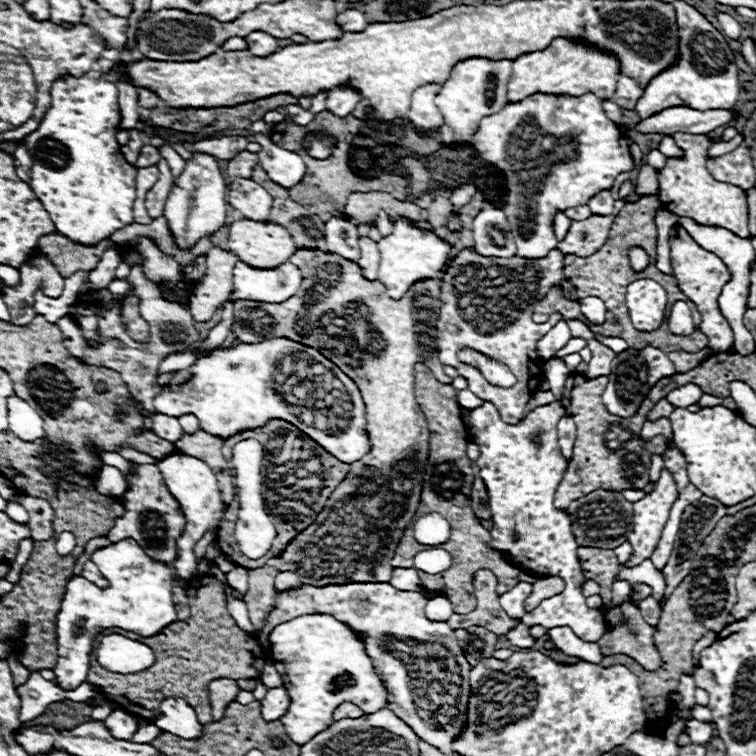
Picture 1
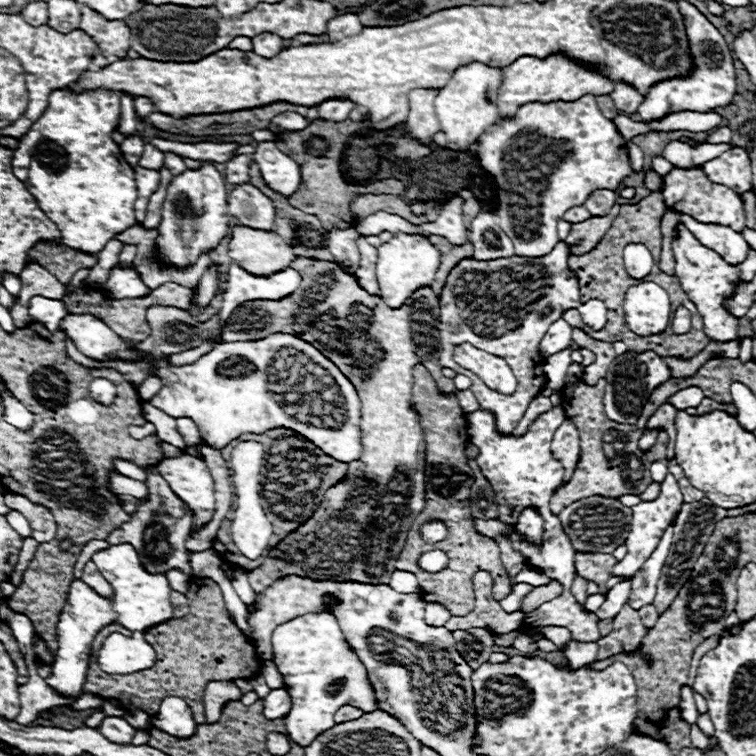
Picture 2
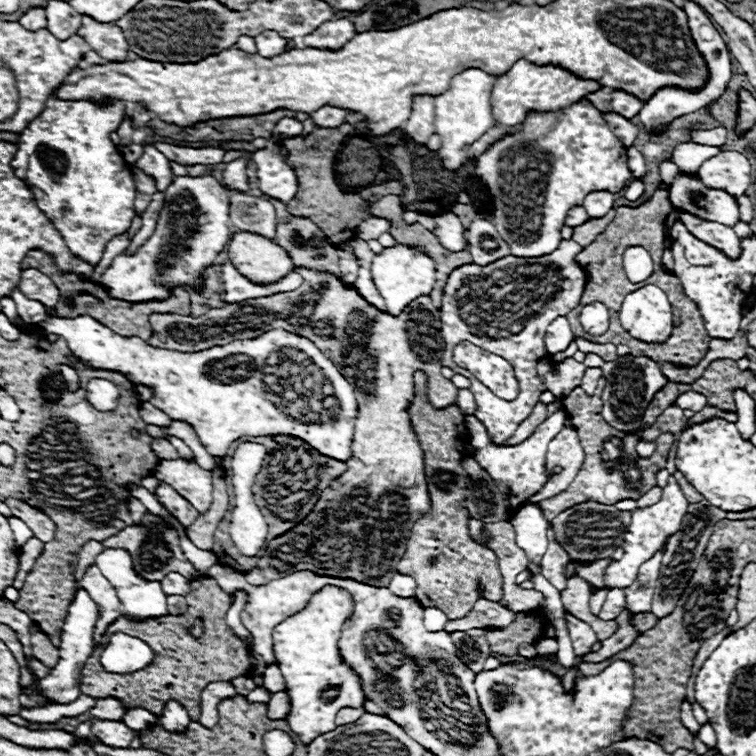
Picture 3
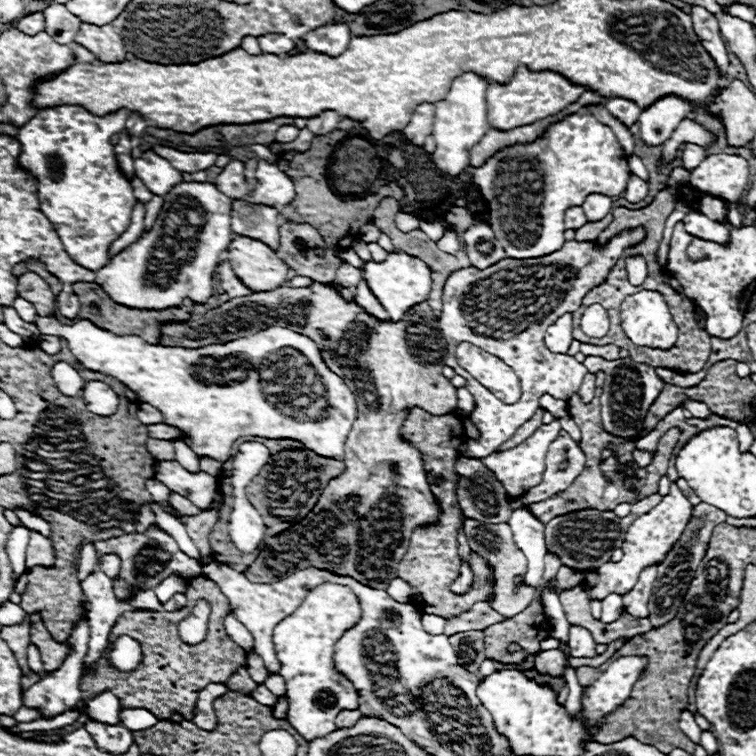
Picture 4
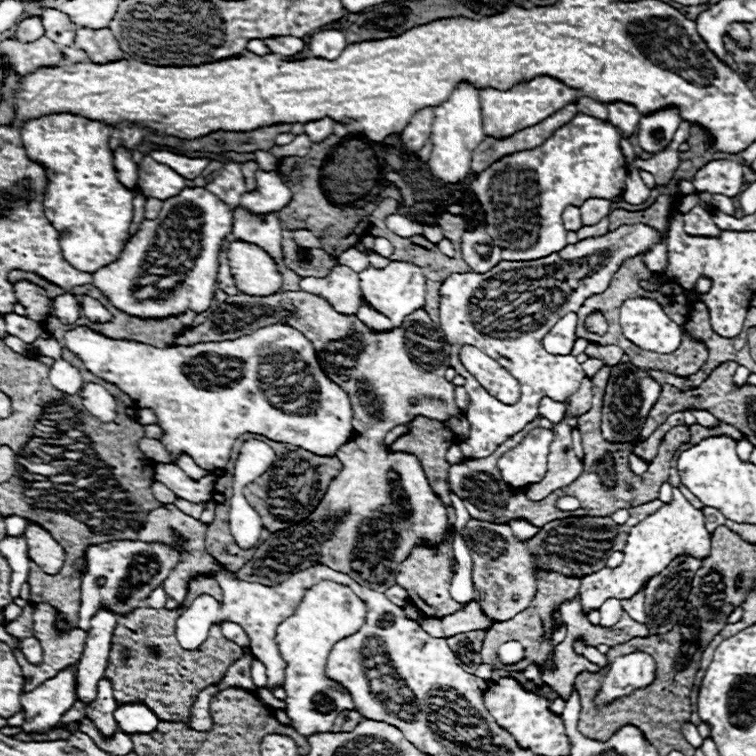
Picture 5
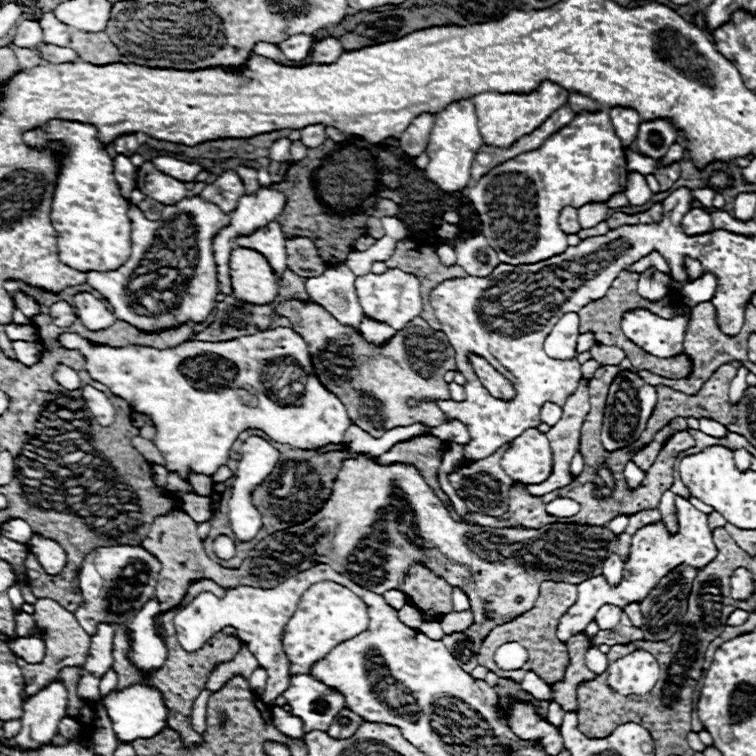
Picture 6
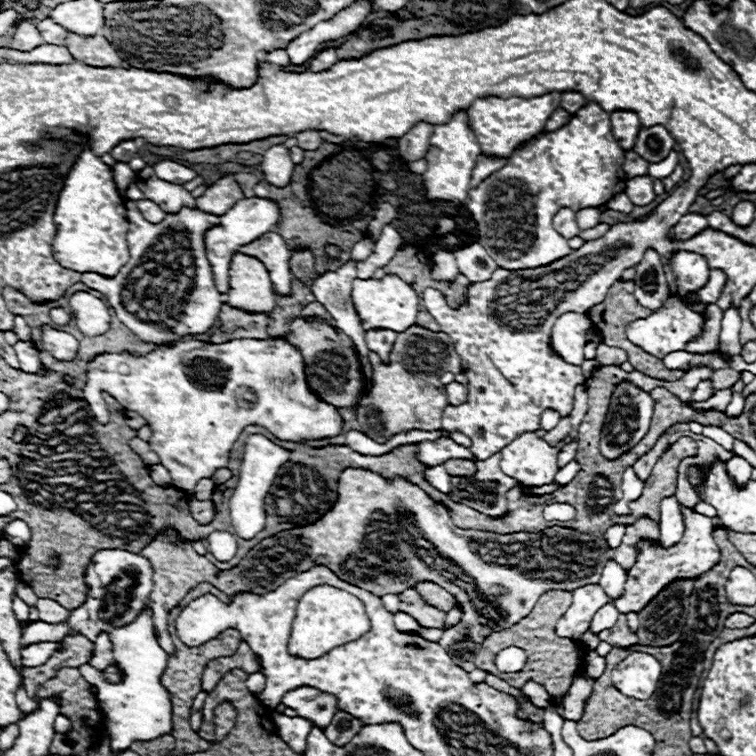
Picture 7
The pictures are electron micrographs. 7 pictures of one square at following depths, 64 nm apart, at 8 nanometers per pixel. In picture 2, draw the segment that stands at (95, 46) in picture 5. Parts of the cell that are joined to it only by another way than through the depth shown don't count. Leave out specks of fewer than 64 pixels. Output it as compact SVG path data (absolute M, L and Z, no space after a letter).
M82 6L80 30L84 30L96 42L102 54L126 58L130 44L128 44L128 26L124 22L104 20L94 10L88 10L86 6Z

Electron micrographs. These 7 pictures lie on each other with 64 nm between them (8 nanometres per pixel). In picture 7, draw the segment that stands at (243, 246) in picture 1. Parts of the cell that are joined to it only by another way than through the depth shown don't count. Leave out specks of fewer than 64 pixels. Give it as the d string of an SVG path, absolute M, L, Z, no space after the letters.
M236 252L230 262L230 290L228 304L246 312L266 312L274 310L276 294L268 278L268 270L256 258Z

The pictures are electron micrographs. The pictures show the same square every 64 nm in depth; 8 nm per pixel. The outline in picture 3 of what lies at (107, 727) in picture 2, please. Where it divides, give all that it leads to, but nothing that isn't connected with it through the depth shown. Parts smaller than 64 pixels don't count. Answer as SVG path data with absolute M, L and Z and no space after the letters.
M96 720L92 724L92 734L110 748L128 748L132 738L136 736L134 730L124 726L124 722L110 722L110 720Z

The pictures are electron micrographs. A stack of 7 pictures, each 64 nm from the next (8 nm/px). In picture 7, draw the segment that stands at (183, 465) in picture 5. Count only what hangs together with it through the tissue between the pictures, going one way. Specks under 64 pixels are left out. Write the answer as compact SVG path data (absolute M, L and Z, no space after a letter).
M203 478L198 481L193 494L198 500L211 500L215 487L212 479Z

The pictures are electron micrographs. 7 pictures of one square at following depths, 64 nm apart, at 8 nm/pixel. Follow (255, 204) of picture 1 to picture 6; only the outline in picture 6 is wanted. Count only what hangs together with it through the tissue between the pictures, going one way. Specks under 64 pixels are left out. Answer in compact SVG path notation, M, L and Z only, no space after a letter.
M272 222L268 224L264 230L256 230L254 234L250 236L244 236L244 238L236 238L236 244L242 246L242 248L250 248L250 250L256 250L260 254L264 254L264 258L268 260L270 268L274 270L274 276L278 282L282 282L282 274L284 270L288 268L286 266L286 246L284 246L286 238L278 226L278 222Z

